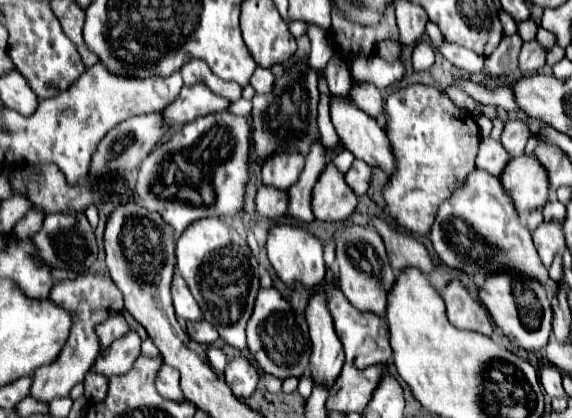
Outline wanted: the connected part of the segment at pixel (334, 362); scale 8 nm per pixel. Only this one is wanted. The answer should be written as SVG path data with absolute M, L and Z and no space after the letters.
M317 291L315 297L309 301L307 323L313 343L311 361L309 361L311 379L315 385L331 387L337 375L341 373L345 357L343 357L343 347L333 329L333 319L325 305L323 291Z

